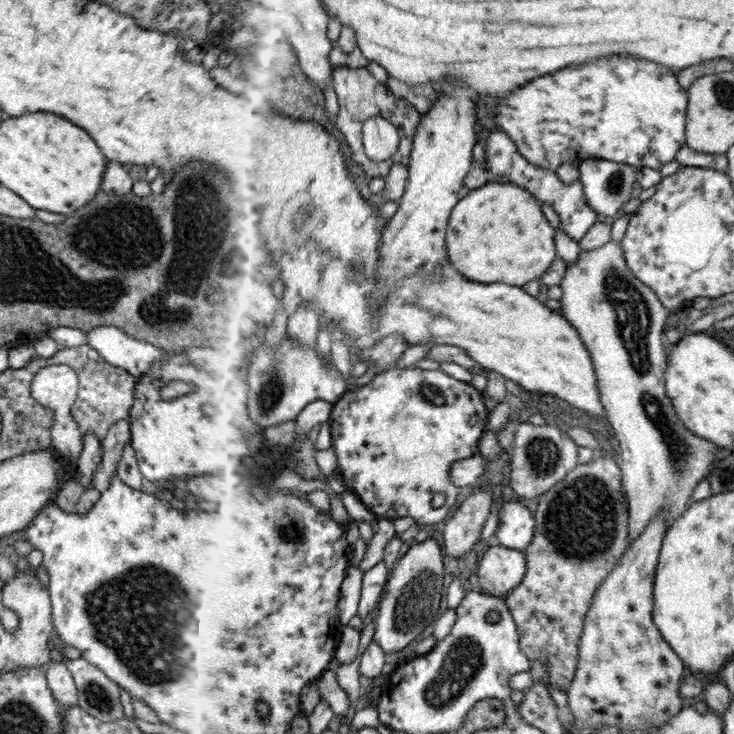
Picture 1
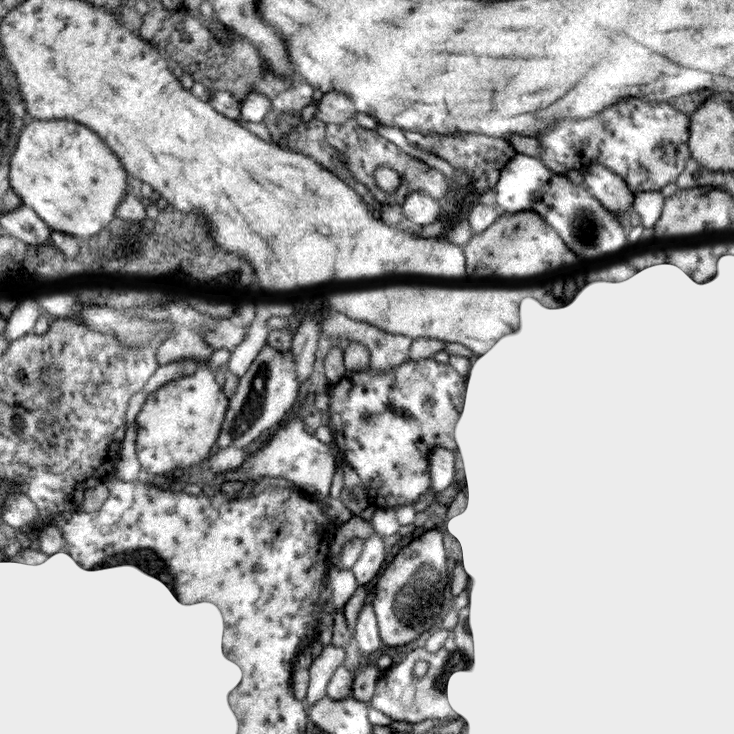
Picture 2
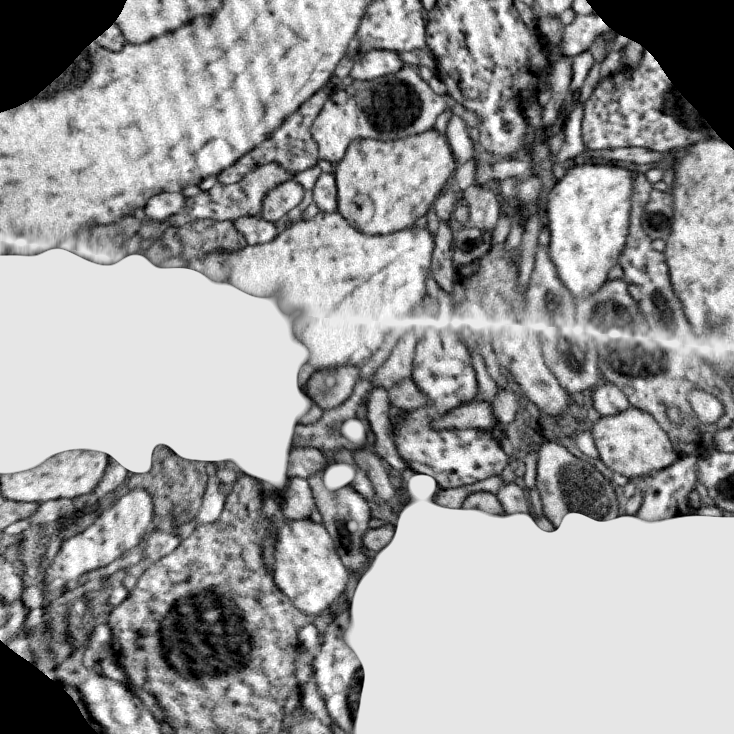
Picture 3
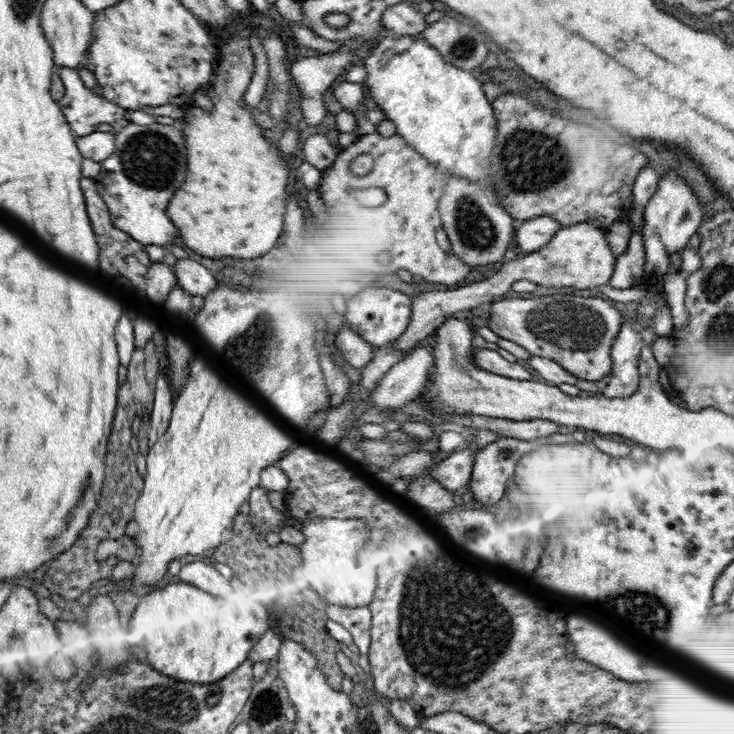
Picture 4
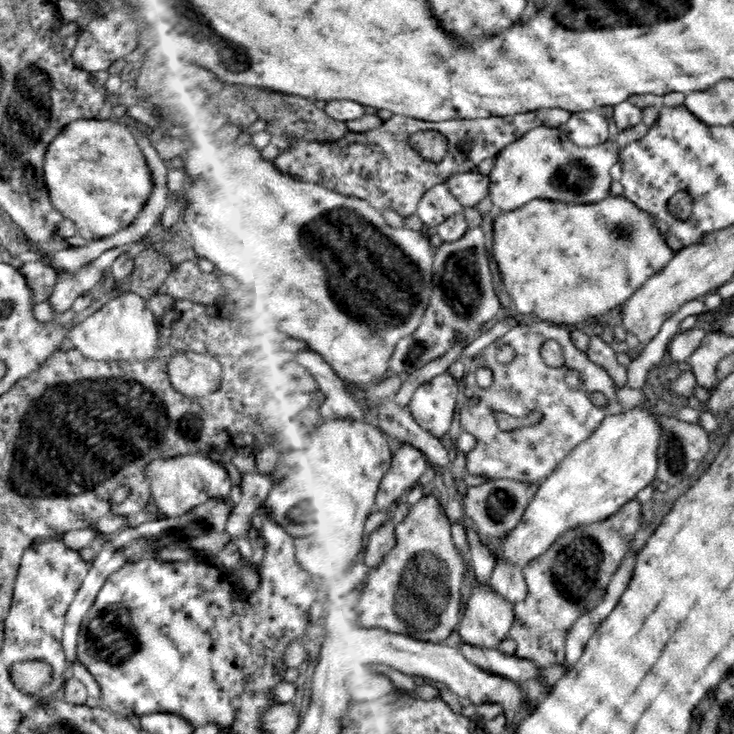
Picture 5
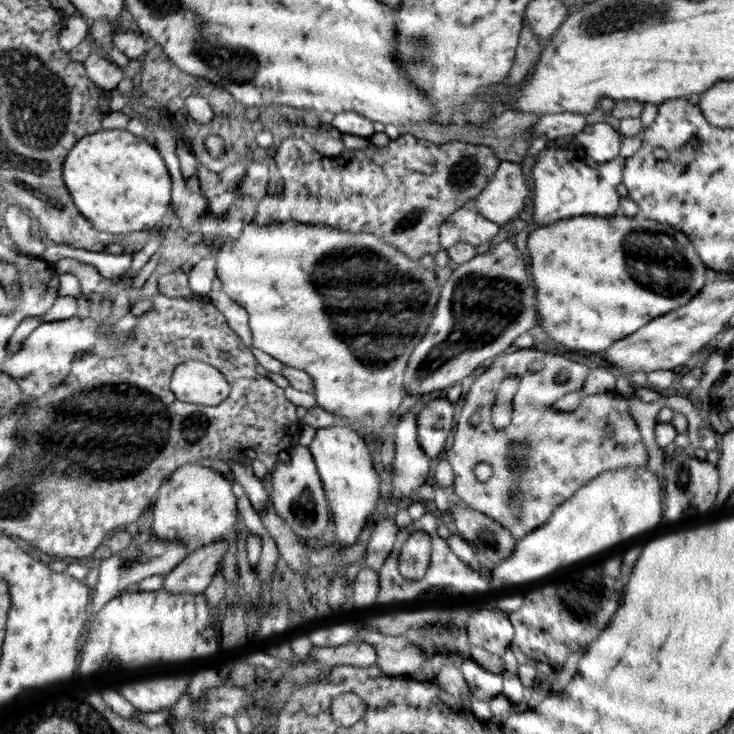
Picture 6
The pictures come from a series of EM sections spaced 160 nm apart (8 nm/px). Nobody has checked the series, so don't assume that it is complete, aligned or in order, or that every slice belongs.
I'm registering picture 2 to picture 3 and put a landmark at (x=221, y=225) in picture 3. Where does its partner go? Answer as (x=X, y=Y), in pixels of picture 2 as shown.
(x=365, y=179)

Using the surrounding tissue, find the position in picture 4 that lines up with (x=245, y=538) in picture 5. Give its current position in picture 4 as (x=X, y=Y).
(x=517, y=509)

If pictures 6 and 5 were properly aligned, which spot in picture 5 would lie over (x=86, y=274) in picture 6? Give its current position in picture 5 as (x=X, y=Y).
(x=75, y=275)

